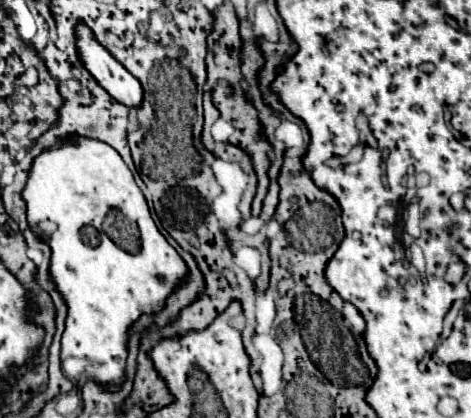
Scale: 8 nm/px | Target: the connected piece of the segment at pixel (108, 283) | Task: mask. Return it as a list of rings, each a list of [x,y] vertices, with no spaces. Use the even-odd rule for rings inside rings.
[[[74,134],[70,142],[60,144],[56,150],[42,152],[32,164],[22,198],[26,200],[26,208],[28,208],[26,212],[32,230],[38,228],[42,234],[42,222],[56,224],[56,230],[50,234],[50,240],[46,240],[46,244],[52,248],[52,258],[50,258],[52,280],[68,302],[66,330],[62,338],[62,358],[74,356],[74,358],[98,360],[102,368],[90,372],[98,380],[116,384],[118,390],[120,384],[126,380],[126,358],[128,358],[126,342],[132,324],[142,314],[158,314],[164,310],[166,300],[174,292],[174,288],[188,282],[188,266],[154,224],[146,198],[138,188],[130,168],[124,164],[120,154],[104,142],[92,142],[92,138],[80,138],[78,134]],[[110,210],[120,210],[122,214],[126,214],[126,218],[138,224],[142,236],[138,254],[124,252],[102,230],[102,222]]]

